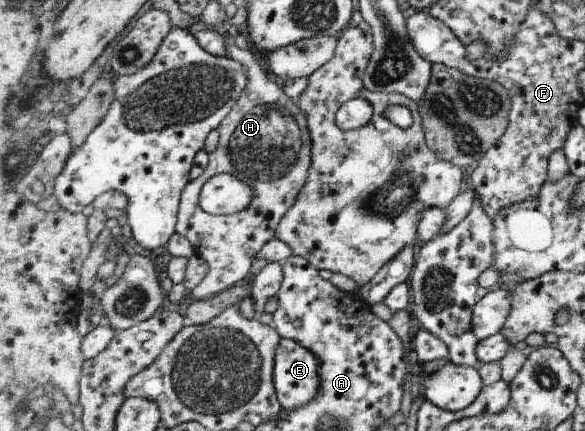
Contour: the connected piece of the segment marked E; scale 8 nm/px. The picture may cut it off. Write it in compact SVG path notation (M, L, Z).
M283 338L278 345L277 360L274 365L274 381L278 399L284 410L305 408L314 401L317 389L321 387L321 358L310 349L290 338Z

